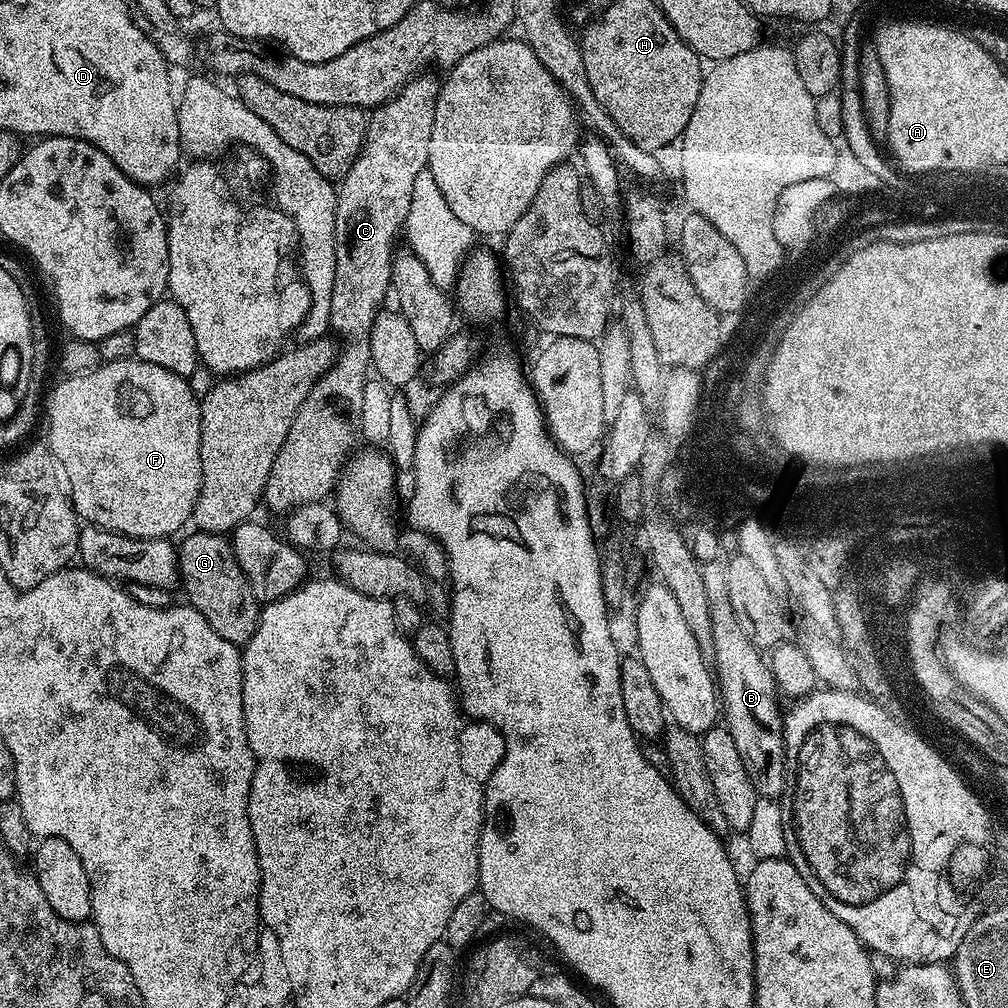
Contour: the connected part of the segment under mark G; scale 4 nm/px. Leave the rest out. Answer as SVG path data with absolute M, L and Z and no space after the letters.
M192 530L184 541L179 541L178 559L178 584L181 589L184 587L188 595L187 603L197 608L202 618L206 618L206 622L210 622L210 626L214 626L214 630L226 638L226 642L237 646L248 644L260 625L262 604L256 599L254 590L250 590L250 582L246 582L246 574L242 574L234 558L231 543L215 532Z

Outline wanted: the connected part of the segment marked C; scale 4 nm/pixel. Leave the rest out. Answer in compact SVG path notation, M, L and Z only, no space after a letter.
M417 74L413 76L385 104L379 104L376 108L371 109L370 115L368 116L368 133L364 139L362 150L358 154L358 158L354 158L354 166L339 181L338 191L336 193L336 269L334 270L334 290L330 294L330 328L342 341L342 347L339 349L334 366L330 370L326 370L326 374L320 376L319 382L312 387L310 394L306 396L306 402L302 402L302 406L294 418L294 426L290 426L290 434L286 434L286 442L282 442L282 450L278 450L278 458L274 458L274 466L270 466L270 478L264 487L262 504L265 509L268 507L272 512L287 514L307 504L319 504L327 501L333 495L334 489L340 479L340 473L344 471L345 464L348 463L350 457L353 455L354 449L357 447L357 445L355 446L356 439L361 439L362 425L364 422L364 388L368 385L370 369L372 368L370 342L372 323L377 313L385 307L384 299L387 296L389 299L390 296L390 289L392 288L392 253L398 244L396 235L399 234L400 227L405 227L408 224L410 198L414 194L414 178L418 178L418 174L425 172L428 167L428 155L430 154L430 138L428 137L428 132L434 126L434 106L436 105L436 99L440 93L441 85L439 79L435 80L434 77L428 75L432 74Z

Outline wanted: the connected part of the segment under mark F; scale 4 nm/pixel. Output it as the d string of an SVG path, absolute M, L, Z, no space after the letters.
M123 360L122 362L110 362L109 364L101 362L95 370L87 372L81 376L70 376L61 379L61 384L52 392L52 397L47 397L46 414L48 410L48 440L46 439L47 447L50 449L55 463L58 465L59 471L62 473L63 479L66 481L66 491L71 499L72 507L76 509L76 515L81 521L87 522L89 525L98 528L108 528L111 532L121 532L124 536L133 536L134 538L150 538L151 540L162 540L165 538L175 537L175 532L183 526L184 523L189 523L192 520L192 512L196 508L198 502L198 494L202 486L202 454L200 453L200 400L195 392L192 391L187 379L178 374L174 374L170 370L162 370L162 366L154 366L145 360Z

